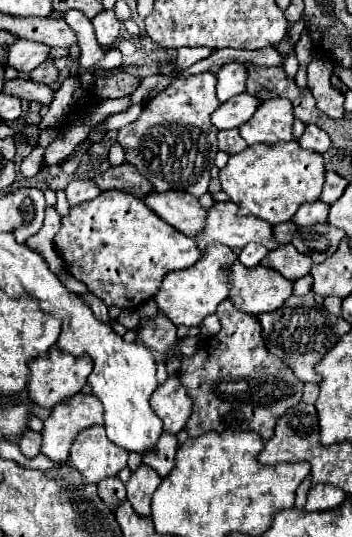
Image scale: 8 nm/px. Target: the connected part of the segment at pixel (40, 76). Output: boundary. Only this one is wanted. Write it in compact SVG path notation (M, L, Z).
M47 59L47 61L45 61L45 63L41 63L37 69L33 69L27 77L29 77L31 81L35 81L35 83L53 85L53 83L57 81L57 75L59 75L59 71L57 71L55 63L53 63L51 59Z

